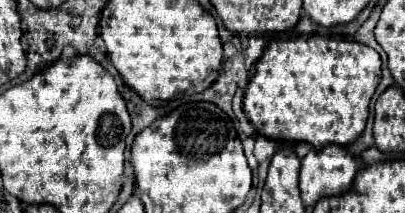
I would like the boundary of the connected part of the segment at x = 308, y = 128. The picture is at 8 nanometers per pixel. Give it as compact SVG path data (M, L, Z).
M321 36L275 40L255 64L255 76L245 90L243 110L257 134L265 138L307 142L313 150L321 150L331 142L345 146L355 142L365 130L379 72L379 54L357 42Z

